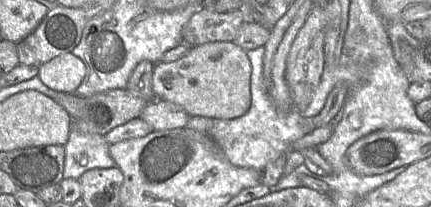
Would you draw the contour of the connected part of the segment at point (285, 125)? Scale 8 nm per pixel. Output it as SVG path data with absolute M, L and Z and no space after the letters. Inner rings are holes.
M264 47L247 51L252 66L250 84L252 99L251 106L244 115L234 119L191 116L186 126L208 133L222 148L231 164L260 172L268 162L290 151L292 144L305 135L301 127L303 114L293 108L287 112L280 112L270 98L263 79L264 54Z

